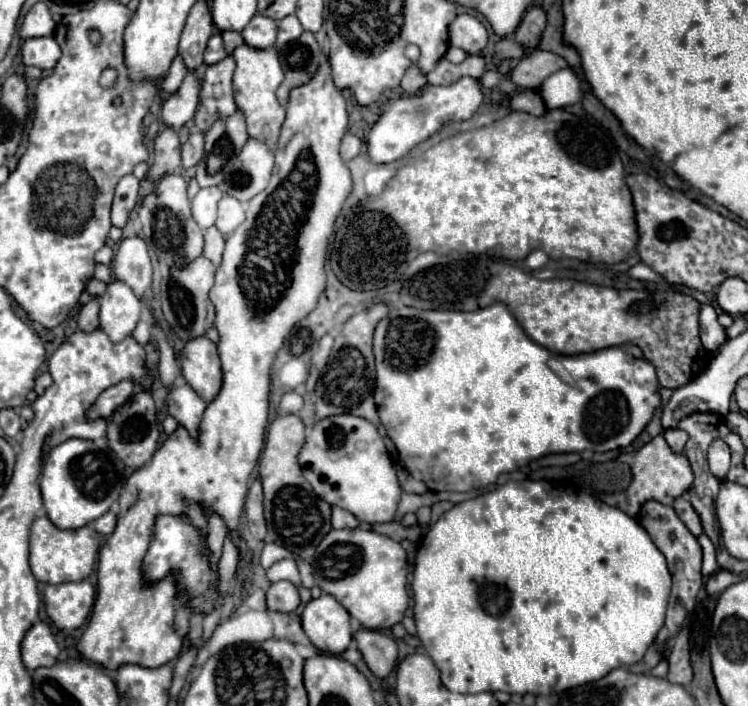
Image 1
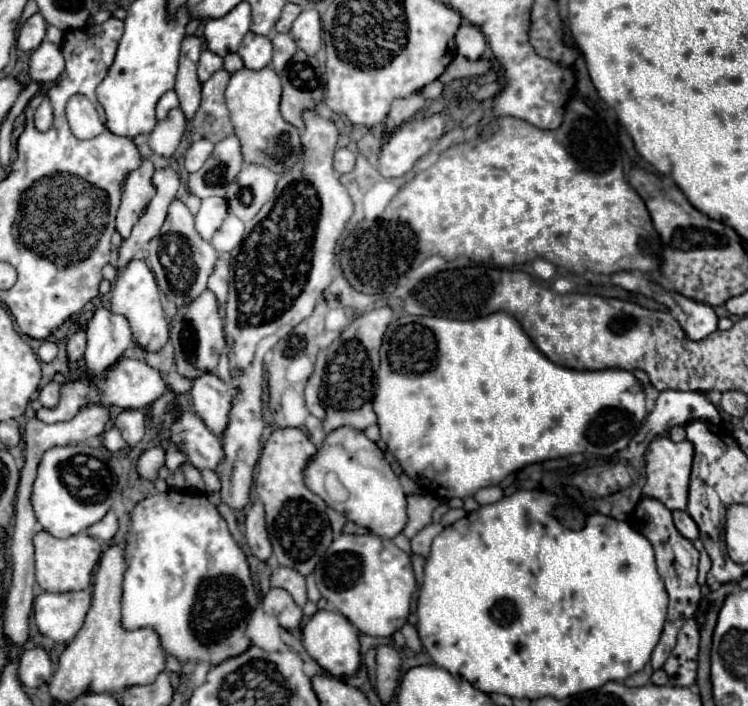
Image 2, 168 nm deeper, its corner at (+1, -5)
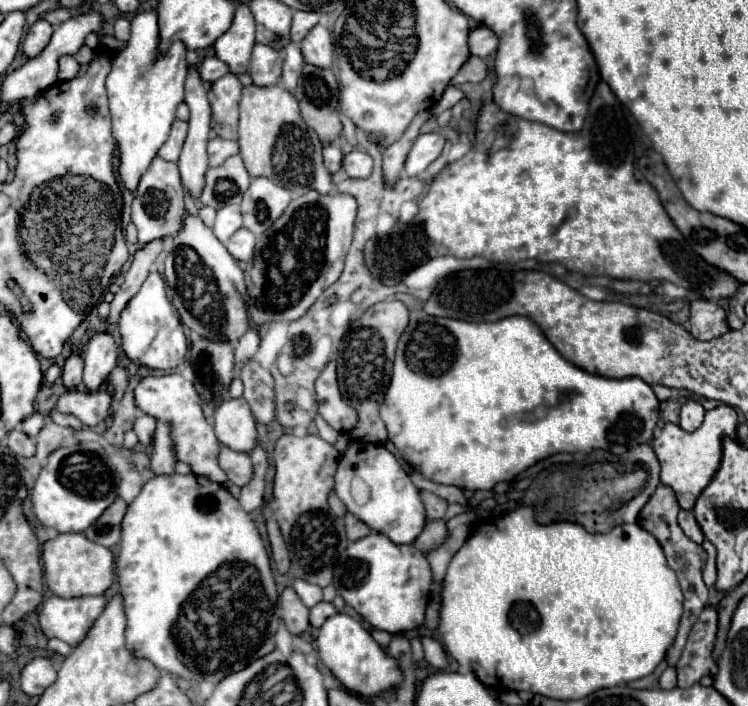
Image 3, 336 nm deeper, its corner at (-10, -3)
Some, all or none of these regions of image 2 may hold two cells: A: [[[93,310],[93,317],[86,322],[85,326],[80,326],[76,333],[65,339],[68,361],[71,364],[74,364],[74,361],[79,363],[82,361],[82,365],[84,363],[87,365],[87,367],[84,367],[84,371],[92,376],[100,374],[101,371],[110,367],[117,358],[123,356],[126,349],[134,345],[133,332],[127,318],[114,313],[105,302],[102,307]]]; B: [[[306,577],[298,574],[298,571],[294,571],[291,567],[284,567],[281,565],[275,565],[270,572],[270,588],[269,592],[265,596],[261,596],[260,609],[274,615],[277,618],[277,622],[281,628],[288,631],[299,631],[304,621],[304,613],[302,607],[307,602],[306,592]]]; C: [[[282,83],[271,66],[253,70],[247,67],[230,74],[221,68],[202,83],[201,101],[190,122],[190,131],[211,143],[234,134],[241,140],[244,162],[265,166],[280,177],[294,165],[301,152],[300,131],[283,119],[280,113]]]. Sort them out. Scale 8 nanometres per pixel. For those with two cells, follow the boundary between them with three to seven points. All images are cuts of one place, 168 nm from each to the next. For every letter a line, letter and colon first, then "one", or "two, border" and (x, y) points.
A: two, border (85, 326), (86, 343), (82, 360)
B: two, border (270, 588), (284, 588), (301, 608)
C: two, border (231, 74), (224, 91), (224, 99), (234, 133)

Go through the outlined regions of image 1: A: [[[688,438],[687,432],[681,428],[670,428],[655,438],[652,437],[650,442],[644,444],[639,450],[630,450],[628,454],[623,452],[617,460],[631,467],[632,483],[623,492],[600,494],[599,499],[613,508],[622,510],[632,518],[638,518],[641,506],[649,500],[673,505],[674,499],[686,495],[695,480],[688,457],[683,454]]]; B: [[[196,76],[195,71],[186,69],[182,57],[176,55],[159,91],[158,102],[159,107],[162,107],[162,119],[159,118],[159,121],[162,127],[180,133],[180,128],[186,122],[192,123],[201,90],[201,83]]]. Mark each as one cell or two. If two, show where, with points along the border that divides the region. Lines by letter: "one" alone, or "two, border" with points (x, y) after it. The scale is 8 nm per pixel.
A: two, border (663, 433), (667, 445), (674, 451), (682, 453)
B: two, border (188, 71), (177, 89), (160, 103)

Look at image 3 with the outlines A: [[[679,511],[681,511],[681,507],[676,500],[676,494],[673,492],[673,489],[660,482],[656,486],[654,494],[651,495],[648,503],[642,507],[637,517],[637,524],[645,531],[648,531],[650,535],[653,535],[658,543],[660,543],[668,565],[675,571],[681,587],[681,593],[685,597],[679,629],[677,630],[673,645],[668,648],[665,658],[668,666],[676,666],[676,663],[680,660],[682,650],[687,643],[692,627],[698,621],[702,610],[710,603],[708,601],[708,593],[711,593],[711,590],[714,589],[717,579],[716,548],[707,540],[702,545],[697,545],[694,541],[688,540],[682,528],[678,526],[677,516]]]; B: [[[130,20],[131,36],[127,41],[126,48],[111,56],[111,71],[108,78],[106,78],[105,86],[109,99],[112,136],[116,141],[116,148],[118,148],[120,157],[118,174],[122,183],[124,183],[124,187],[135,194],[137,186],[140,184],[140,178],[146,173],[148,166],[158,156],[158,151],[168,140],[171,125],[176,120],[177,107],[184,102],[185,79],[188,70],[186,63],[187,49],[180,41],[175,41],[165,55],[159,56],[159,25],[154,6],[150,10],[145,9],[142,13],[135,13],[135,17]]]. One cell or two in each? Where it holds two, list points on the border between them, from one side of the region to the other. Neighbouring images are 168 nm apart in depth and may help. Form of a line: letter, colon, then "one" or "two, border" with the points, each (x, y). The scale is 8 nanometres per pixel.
A: two, border (701, 545), (705, 552), (702, 580), (711, 589)
B: one

